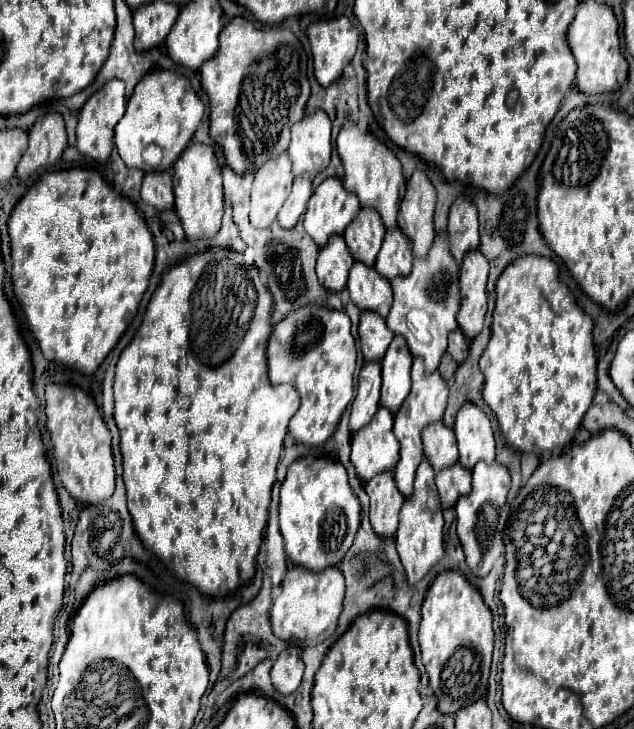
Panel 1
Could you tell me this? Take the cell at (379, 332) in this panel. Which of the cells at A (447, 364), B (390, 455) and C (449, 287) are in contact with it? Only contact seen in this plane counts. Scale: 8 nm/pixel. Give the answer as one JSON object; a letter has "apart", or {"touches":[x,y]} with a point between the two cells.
{"A":"apart","B":"apart","C":{"touches":[389,327]}}

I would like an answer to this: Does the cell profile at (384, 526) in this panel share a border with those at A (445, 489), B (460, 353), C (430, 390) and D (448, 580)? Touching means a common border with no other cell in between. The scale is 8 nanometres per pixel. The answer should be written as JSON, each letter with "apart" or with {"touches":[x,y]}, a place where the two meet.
{"A":"apart","B":"apart","C":{"touches":[396,486]},"D":"apart"}

